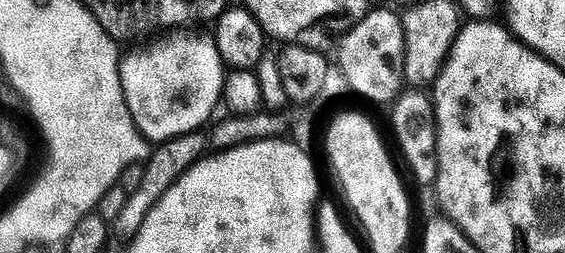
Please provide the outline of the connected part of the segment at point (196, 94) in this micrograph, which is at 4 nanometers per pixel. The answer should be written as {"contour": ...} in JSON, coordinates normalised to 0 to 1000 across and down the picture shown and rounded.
{"contour":[[[312,119],[290,134],[285,158],[248,190],[218,225],[212,245],[212,320],[234,478],[264,561],[304,553],[331,522],[359,510],[361,486],[375,458],[382,407],[391,407],[396,372],[400,257],[389,206],[382,194],[381,154],[373,138],[345,142],[340,119]]]}

